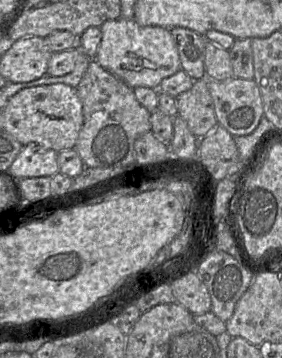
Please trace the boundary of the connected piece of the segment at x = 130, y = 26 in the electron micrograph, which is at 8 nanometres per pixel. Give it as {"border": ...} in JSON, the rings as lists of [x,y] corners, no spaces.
{"border":[[[119,17],[101,26],[102,39],[95,60],[131,88],[158,89],[164,78],[181,69],[181,61],[170,29],[162,26],[141,26],[134,19]]]}

